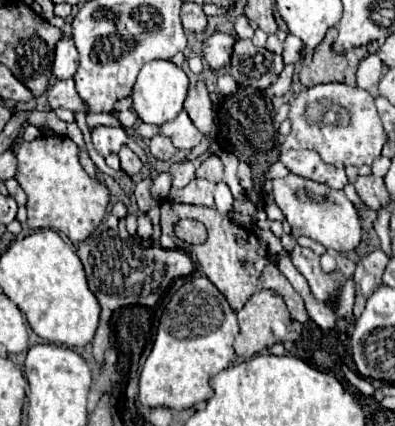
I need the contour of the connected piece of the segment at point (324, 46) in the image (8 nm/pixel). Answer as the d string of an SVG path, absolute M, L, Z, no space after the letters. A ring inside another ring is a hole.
M330 29L324 41L314 49L312 61L298 69L300 83L304 87L314 87L320 83L346 83L356 87L356 65L358 59L348 55L338 55L332 51L332 43L336 39L336 29Z

